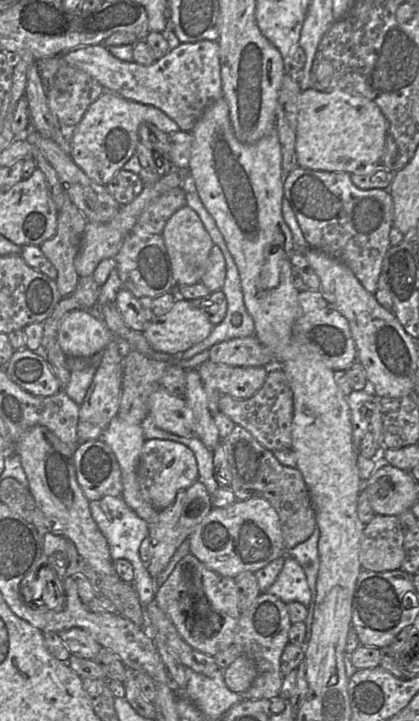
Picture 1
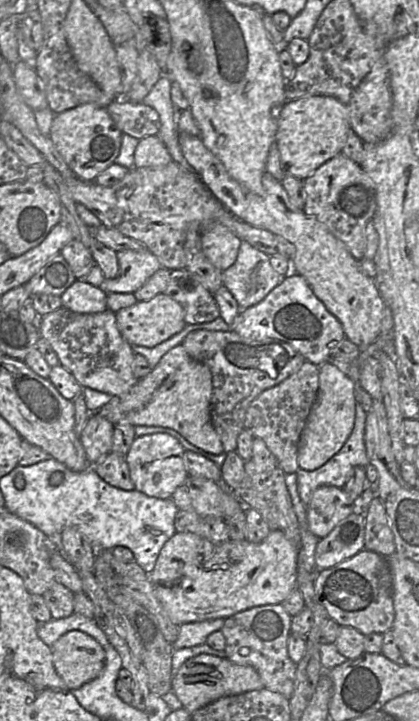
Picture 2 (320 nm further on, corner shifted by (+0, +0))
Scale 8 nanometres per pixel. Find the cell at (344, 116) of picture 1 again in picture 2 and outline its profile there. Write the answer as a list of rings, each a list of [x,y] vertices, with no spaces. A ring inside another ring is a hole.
[[[315,95],[287,100],[277,111],[275,145],[283,174],[304,180],[319,166],[341,153],[351,131],[346,106],[332,96]]]

